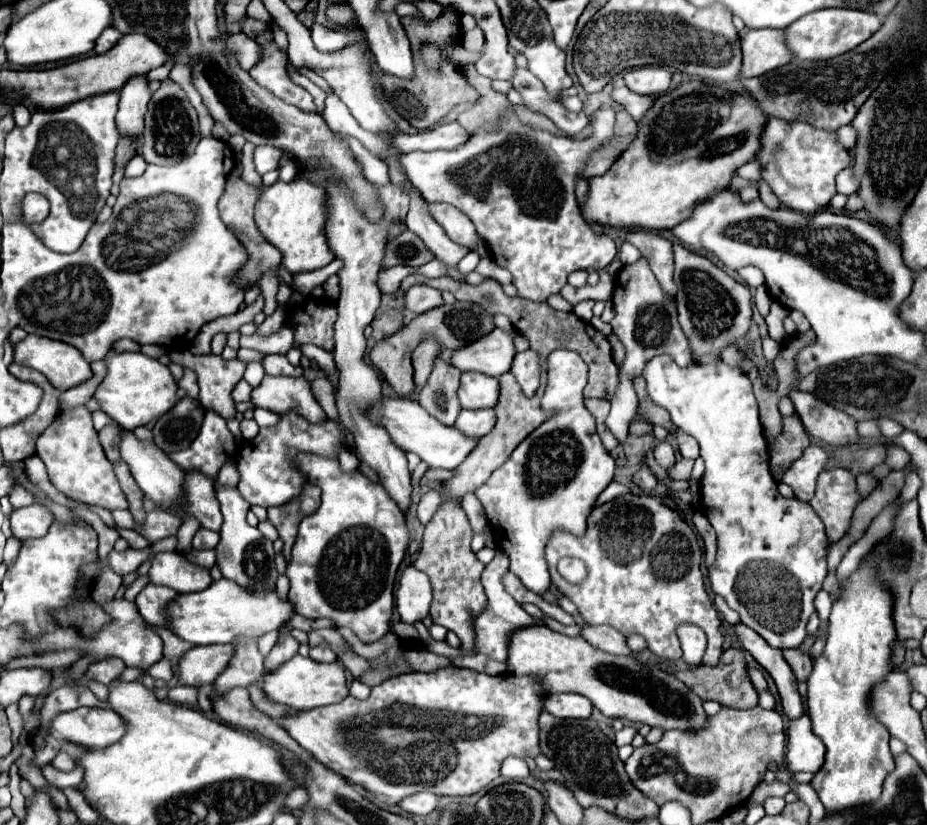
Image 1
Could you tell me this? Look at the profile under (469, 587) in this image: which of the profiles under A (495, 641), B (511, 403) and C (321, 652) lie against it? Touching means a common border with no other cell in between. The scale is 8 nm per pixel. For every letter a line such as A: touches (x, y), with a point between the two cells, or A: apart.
A: touches (480, 610)
B: touches (440, 504)
C: apart

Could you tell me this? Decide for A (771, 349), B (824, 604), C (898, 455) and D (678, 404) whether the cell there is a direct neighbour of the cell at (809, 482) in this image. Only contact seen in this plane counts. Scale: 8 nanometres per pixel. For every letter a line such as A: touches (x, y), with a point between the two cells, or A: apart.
A: apart
B: apart
C: apart
D: touches (801, 499)

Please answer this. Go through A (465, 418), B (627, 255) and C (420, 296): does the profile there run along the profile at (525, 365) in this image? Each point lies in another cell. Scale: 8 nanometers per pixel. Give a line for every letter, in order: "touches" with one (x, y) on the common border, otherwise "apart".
A: apart
B: apart
C: apart

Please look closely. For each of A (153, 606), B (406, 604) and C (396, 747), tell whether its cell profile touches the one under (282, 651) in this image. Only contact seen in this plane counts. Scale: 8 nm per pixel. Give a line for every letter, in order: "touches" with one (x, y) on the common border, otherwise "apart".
A: apart
B: apart
C: apart

